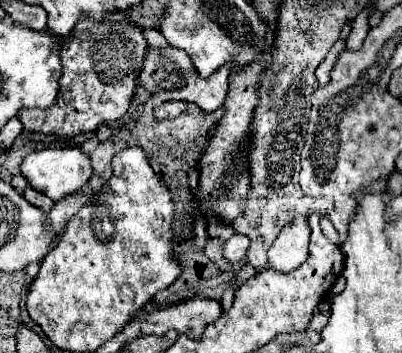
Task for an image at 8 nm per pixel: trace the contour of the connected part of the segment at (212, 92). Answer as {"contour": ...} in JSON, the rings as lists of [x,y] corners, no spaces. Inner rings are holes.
{"contour":[[[166,46],[166,48],[148,48],[146,56],[144,56],[144,68],[138,76],[138,84],[144,86],[150,94],[154,96],[162,96],[162,100],[182,100],[182,102],[194,102],[198,104],[204,112],[214,112],[224,104],[226,92],[228,92],[228,76],[230,76],[232,68],[228,64],[220,66],[214,74],[210,74],[210,78],[200,78],[198,72],[194,70],[194,64],[190,62],[188,54],[180,48],[174,46]]]}

